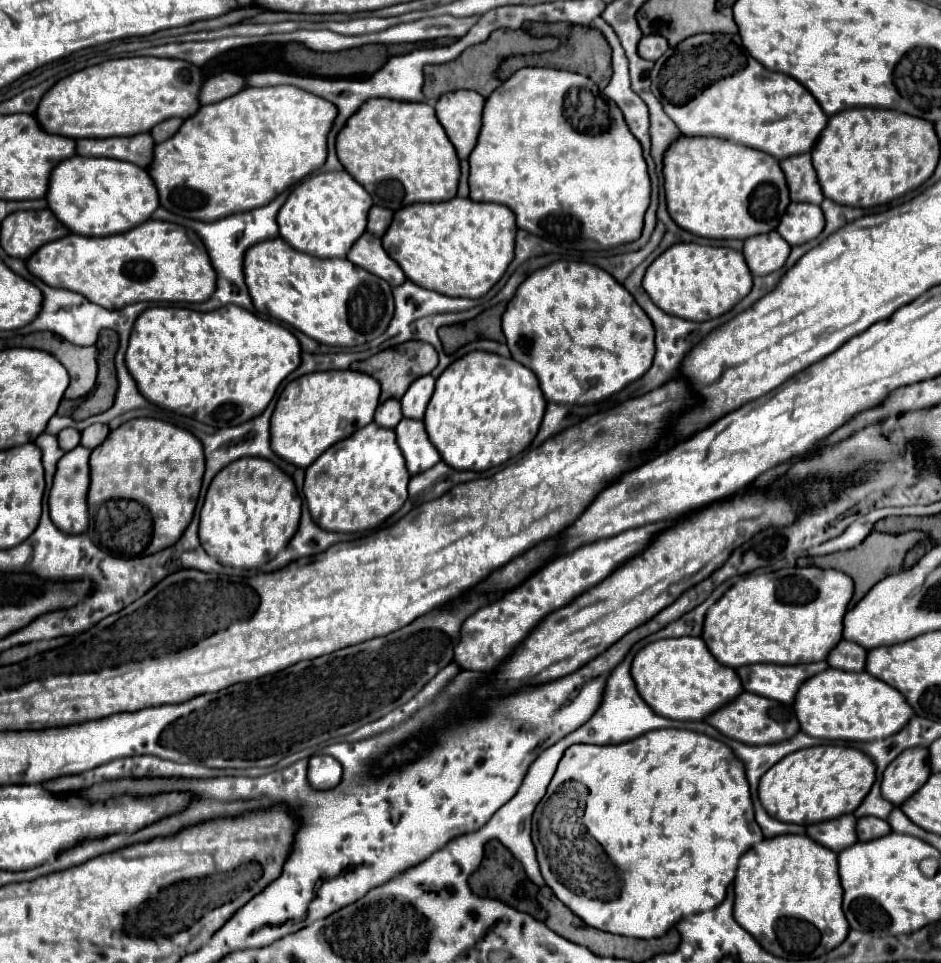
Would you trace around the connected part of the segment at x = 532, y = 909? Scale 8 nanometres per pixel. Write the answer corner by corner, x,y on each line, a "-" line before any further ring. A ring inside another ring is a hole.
493,840
493,846
485,848
485,858
479,866
479,870
475,874
471,874
469,878
469,884
471,884
471,890
477,892
479,896
489,896
489,898
497,898
509,906
513,906
515,910
521,910
521,912
527,912
531,914
533,918
545,922
547,920
547,912
539,906
537,902
537,892
539,892
539,886
535,886
523,872
521,864
505,850
501,848
499,841
-
497,844
497,848
495,848

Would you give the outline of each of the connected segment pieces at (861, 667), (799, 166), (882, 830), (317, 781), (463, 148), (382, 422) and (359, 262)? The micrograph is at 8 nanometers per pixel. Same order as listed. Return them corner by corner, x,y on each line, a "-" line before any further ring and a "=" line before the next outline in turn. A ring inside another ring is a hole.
841,640
827,658
831,668
847,670
847,672
865,672
867,664
867,650
855,642
=
791,156
781,162
781,170
785,172
787,186
791,192
793,202
809,202
809,204
821,204
823,192
817,182
815,168
811,164
811,156
=
865,816
865,818
857,820
857,838
861,842
875,840
879,836
887,836
887,832
891,832
887,820
881,820
875,816
=
317,754
309,760
309,770
307,770
307,780
313,788
319,790
331,790
339,784
341,780
341,764
333,756
=
455,90
439,98
435,112
459,158
467,158
477,144
485,98
473,90
=
387,400
387,402
379,404
379,408
375,412
375,424
379,424
381,428
393,430
399,424
399,420
403,420
399,400
=
365,232
359,238
359,244
353,244
351,252
347,254
347,260
353,262
355,266
387,280
391,286
399,286
399,284
403,284
403,280
407,280
403,276
403,270
383,250
381,240
369,232

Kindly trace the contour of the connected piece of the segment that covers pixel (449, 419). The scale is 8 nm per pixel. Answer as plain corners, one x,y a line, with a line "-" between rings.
469,352
437,378
423,422
445,464
455,470
481,472
507,462
531,444
545,406
539,380
529,368
499,354

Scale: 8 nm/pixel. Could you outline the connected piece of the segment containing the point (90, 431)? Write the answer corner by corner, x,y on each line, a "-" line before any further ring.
93,424
93,426
89,426
81,432
81,446
89,448
89,450
95,450
99,444
105,442
107,434
109,434
107,424

